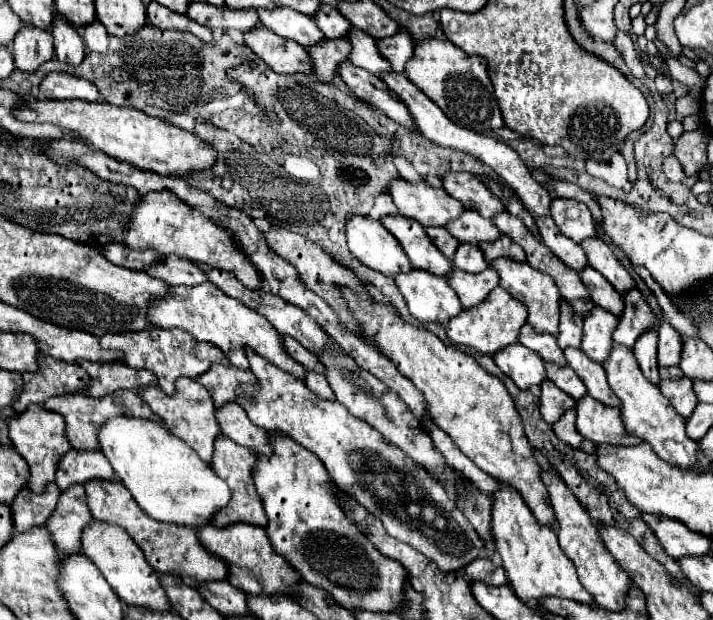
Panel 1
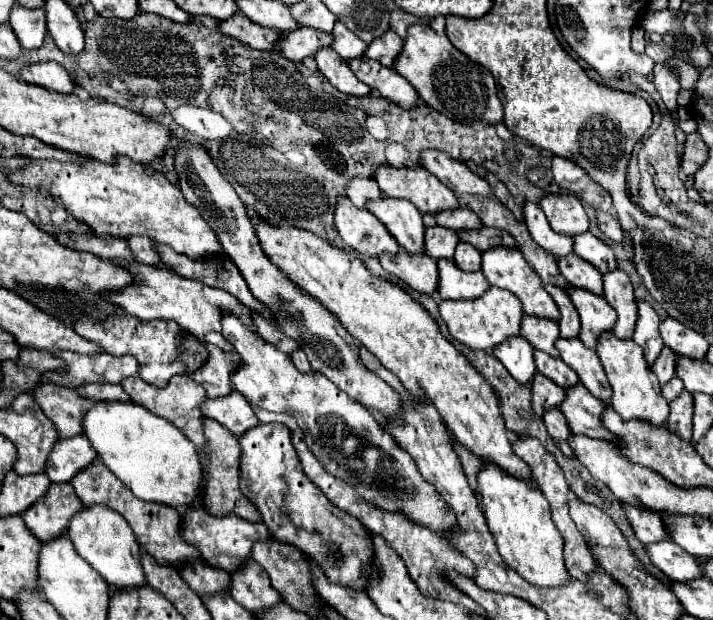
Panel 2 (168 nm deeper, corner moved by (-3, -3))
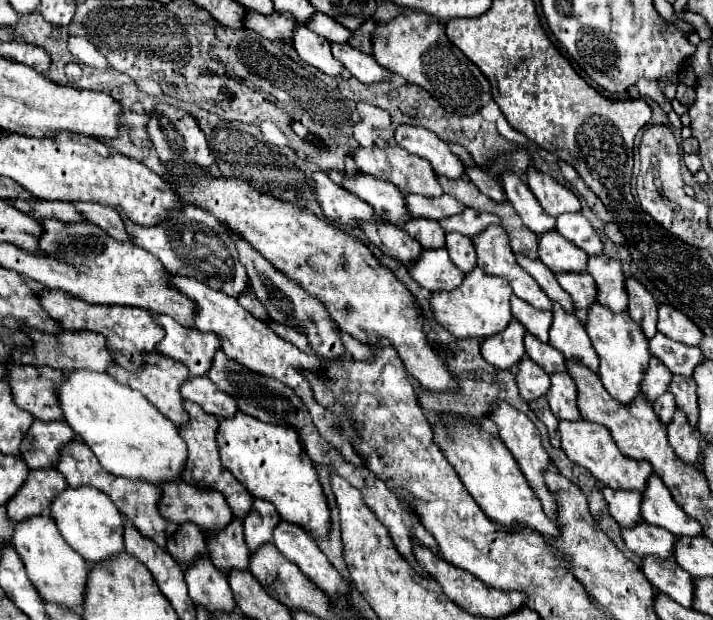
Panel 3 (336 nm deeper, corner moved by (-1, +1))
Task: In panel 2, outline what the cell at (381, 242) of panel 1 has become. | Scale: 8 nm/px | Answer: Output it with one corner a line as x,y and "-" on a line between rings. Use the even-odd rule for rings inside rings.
344,196
336,200
334,226
344,244
362,256
378,256
382,252
396,254
400,250
394,236
386,232
386,226
374,214
370,214
366,208
356,208

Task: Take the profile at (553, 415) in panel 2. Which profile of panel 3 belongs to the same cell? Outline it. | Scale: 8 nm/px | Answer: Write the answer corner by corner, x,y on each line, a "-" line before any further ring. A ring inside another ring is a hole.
540,396
538,400
534,400
530,404
530,408
536,412
536,416
546,424
548,428
548,436
550,436
550,444
560,448
560,436
558,436
558,418
552,414
550,406
548,406
548,400
546,396

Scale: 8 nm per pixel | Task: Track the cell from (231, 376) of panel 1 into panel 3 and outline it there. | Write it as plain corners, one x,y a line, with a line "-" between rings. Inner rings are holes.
162,314
156,316
156,320
166,332
164,340
158,344
158,350
164,356
182,362
188,368
190,376
208,374
214,354
222,348
220,338
210,332
182,328
176,320

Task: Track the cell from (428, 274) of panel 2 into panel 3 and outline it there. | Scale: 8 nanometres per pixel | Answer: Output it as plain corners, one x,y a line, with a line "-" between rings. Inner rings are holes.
384,222
364,224
364,234
374,246
382,250
384,256
394,258
404,266
414,264
422,254
420,244
416,244
416,240
412,240
402,228
392,228

